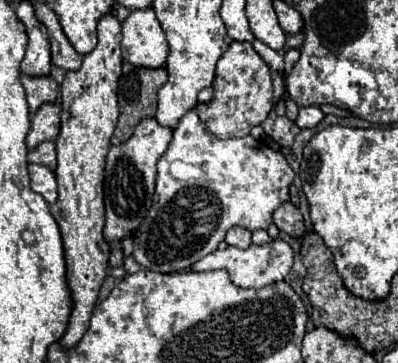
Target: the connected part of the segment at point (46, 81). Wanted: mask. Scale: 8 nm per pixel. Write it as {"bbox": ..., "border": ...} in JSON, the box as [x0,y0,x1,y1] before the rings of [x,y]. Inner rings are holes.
{"bbox":[20,75,58,115],"border":[[[22,75],[20,79],[22,79],[22,85],[26,89],[26,99],[28,99],[32,115],[36,113],[36,109],[42,103],[56,101],[56,97],[58,97],[58,83],[56,83],[54,77],[50,77],[50,75],[42,75],[42,77]]]}

